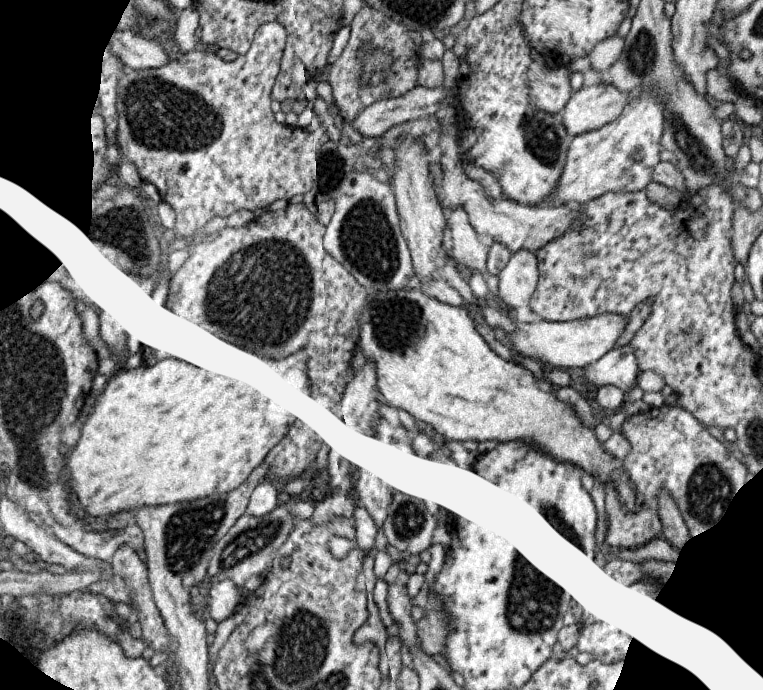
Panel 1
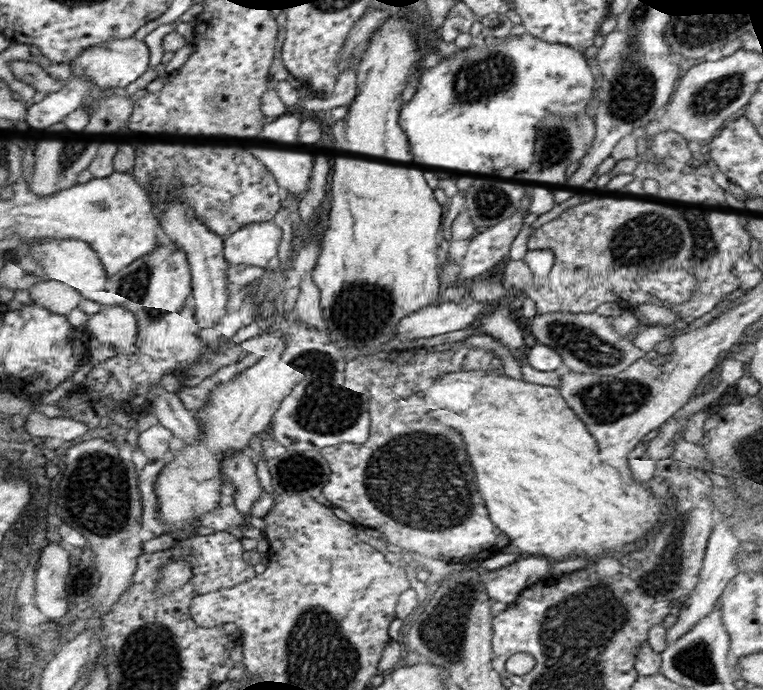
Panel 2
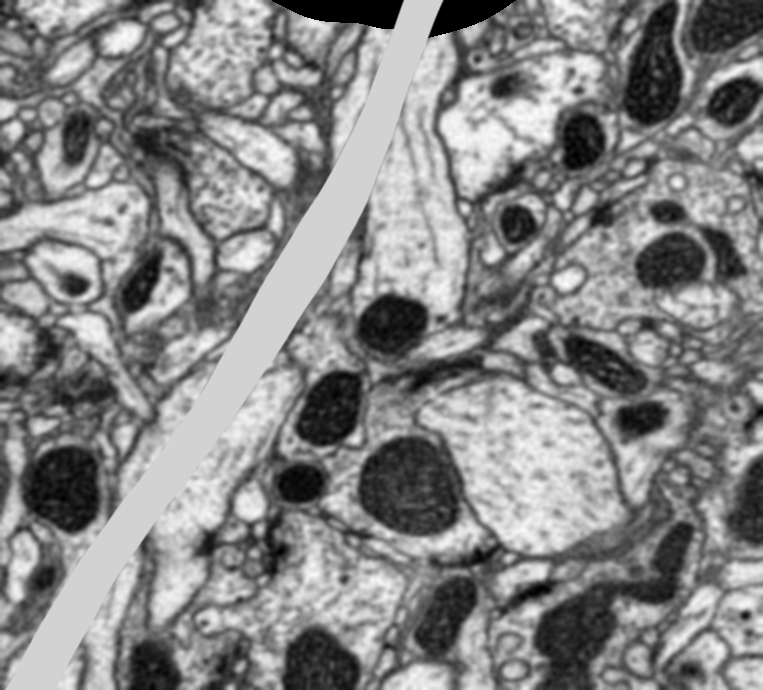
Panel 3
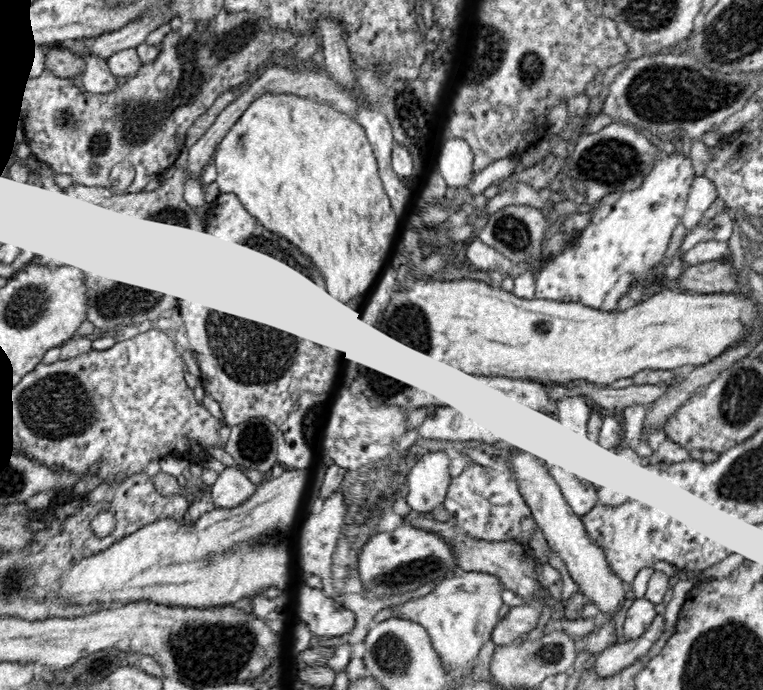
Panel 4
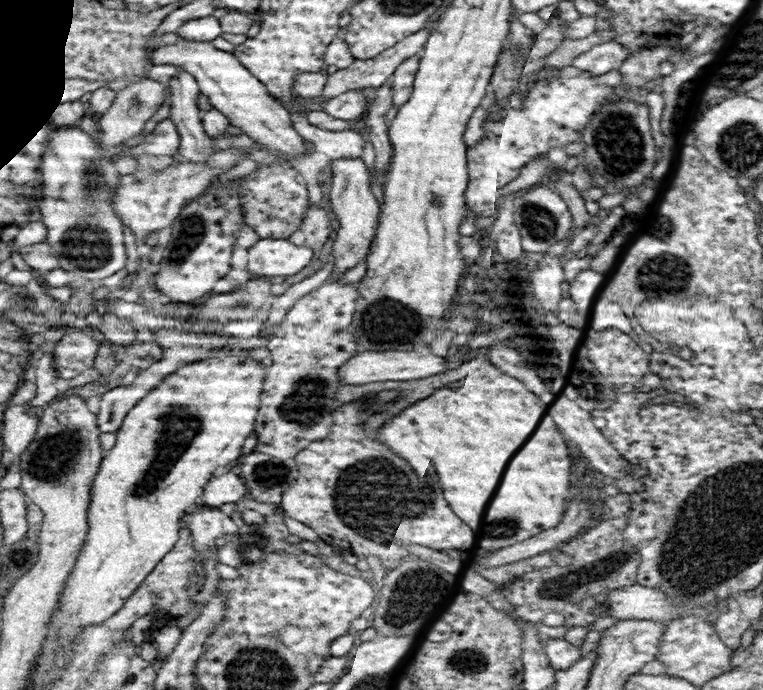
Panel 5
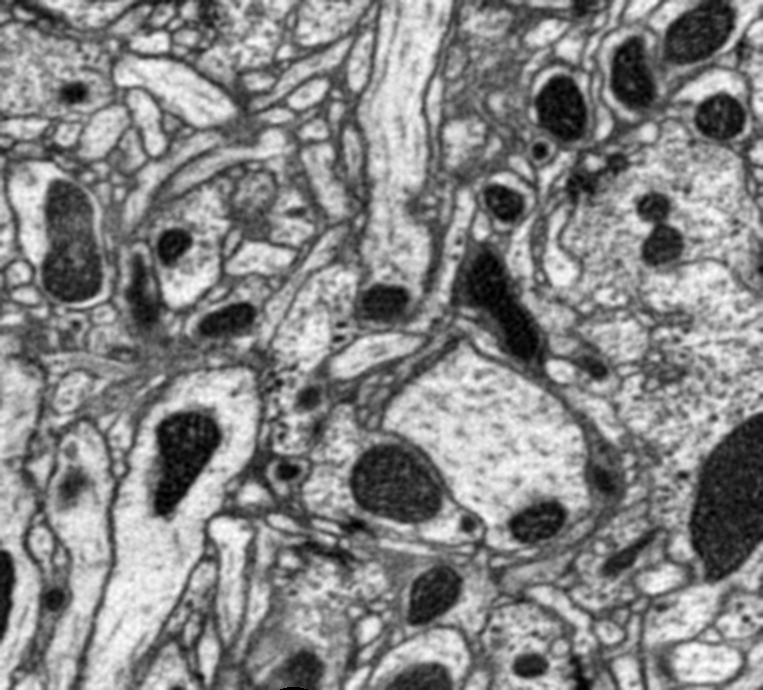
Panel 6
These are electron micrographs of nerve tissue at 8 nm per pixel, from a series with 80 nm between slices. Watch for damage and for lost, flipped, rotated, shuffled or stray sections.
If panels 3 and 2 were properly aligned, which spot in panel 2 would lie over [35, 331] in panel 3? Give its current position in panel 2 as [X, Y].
[60, 330]

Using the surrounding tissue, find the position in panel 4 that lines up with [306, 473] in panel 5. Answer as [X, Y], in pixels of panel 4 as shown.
[264, 410]

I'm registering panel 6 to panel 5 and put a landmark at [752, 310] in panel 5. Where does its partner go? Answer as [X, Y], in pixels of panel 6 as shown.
[750, 269]

